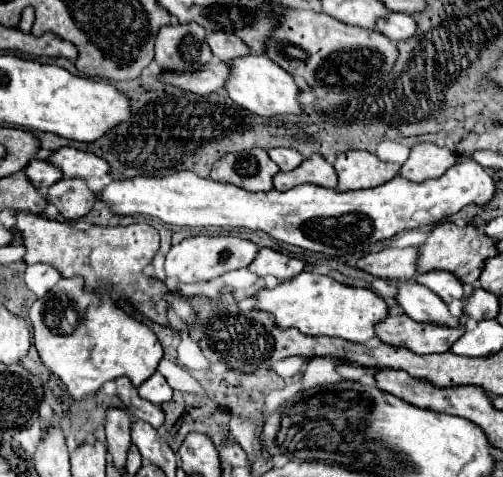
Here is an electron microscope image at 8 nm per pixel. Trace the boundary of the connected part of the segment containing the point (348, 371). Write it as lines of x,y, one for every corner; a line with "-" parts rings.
339,364
337,366
337,372
347,378
347,380
357,380
361,378
363,374
377,374
379,370
377,368
363,368
363,366
353,366
353,364

